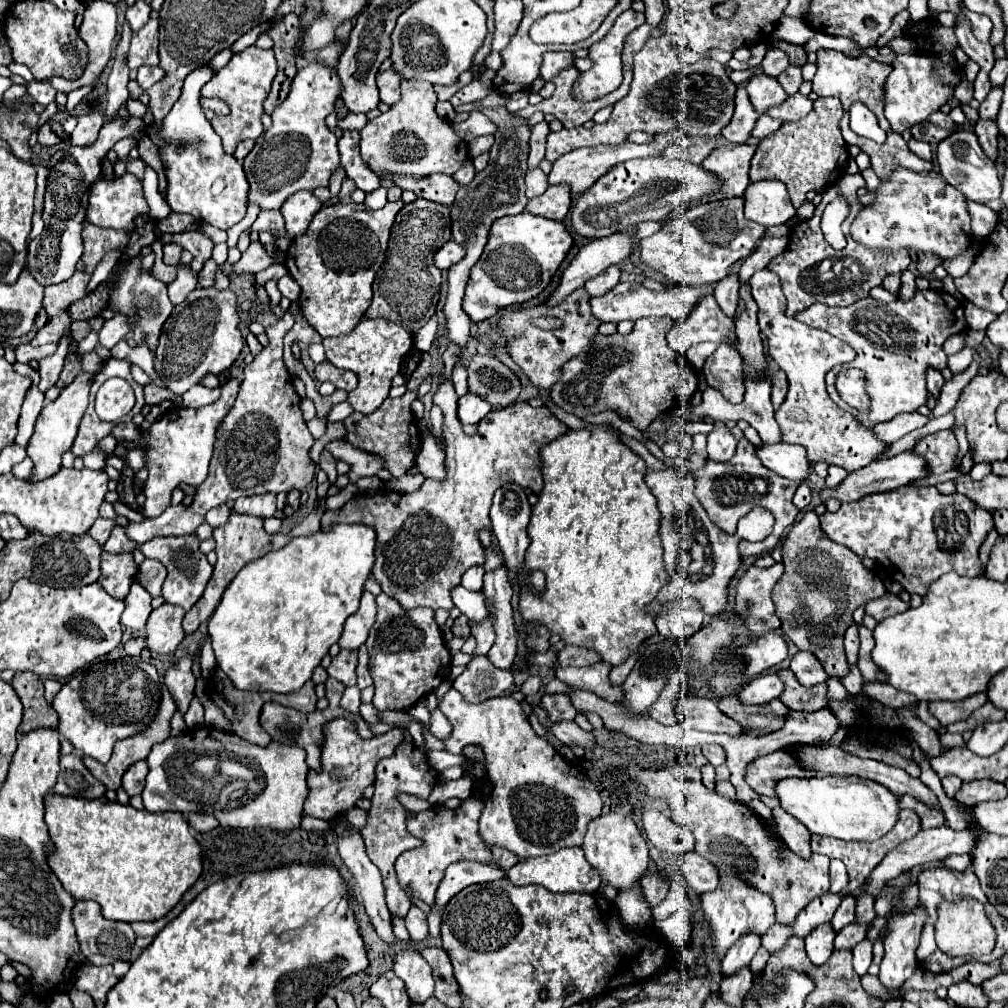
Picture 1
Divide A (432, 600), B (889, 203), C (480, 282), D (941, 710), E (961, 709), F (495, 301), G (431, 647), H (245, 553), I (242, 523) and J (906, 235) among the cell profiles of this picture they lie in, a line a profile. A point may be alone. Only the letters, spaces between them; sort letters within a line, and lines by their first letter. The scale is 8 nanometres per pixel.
A
B J
C F
D E
G
H I

